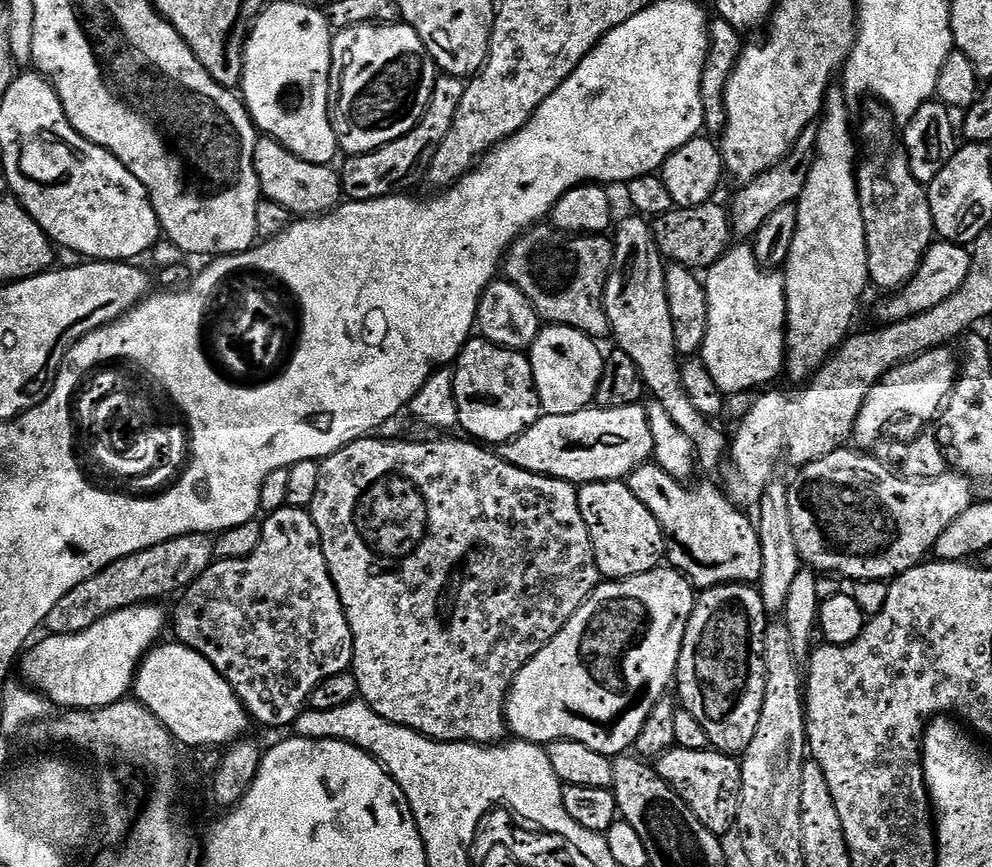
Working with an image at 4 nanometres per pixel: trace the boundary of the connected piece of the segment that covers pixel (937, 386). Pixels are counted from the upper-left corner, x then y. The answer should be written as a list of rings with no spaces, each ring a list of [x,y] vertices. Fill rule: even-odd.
[[[939,346],[929,349],[928,352],[923,352],[920,356],[915,356],[913,360],[906,360],[897,368],[891,368],[881,380],[866,394],[866,400],[862,402],[862,410],[856,419],[856,425],[852,431],[855,443],[861,449],[868,450],[872,443],[879,438],[884,432],[884,427],[891,422],[895,416],[932,416],[939,417],[946,401],[949,392],[952,390],[952,385],[956,383],[958,375],[958,356],[951,352],[951,347]]]

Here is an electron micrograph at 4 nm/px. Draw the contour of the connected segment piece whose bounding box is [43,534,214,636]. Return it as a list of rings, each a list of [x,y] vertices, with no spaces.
[[[208,534],[179,536],[177,540],[150,546],[138,554],[123,556],[89,580],[83,580],[81,584],[74,586],[70,594],[58,598],[50,614],[46,614],[43,627],[48,628],[47,631],[53,636],[69,636],[94,626],[99,620],[107,620],[110,614],[123,608],[163,601],[163,596],[168,596],[171,592],[183,593],[213,562],[214,540]]]

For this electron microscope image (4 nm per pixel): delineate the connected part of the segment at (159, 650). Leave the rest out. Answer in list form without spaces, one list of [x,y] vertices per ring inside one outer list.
[[[179,642],[164,643],[157,643],[141,660],[134,681],[135,699],[146,705],[150,714],[154,714],[154,718],[158,718],[158,722],[168,728],[173,740],[181,745],[189,744],[189,749],[195,750],[207,744],[227,746],[241,739],[247,733],[244,731],[250,725],[250,717],[244,709],[244,703],[234,694],[230,682],[226,682],[226,678],[222,678],[222,674],[218,674],[218,670],[214,670],[214,666],[210,666],[210,662],[206,662],[206,658],[202,658],[202,654],[192,648]]]

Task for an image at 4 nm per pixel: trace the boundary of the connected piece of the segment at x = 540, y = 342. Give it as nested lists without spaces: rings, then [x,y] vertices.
[[[561,324],[541,327],[530,349],[532,373],[540,407],[549,416],[574,414],[595,401],[598,382],[602,378],[605,353],[593,337]]]

